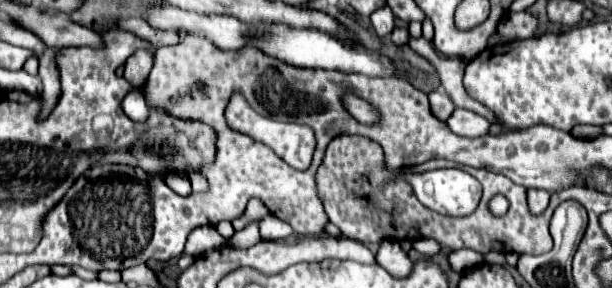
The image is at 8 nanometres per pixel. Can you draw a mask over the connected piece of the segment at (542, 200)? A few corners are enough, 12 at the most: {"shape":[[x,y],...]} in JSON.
{"shape":[[527,189],[529,209],[541,213],[549,205],[549,193]]}

